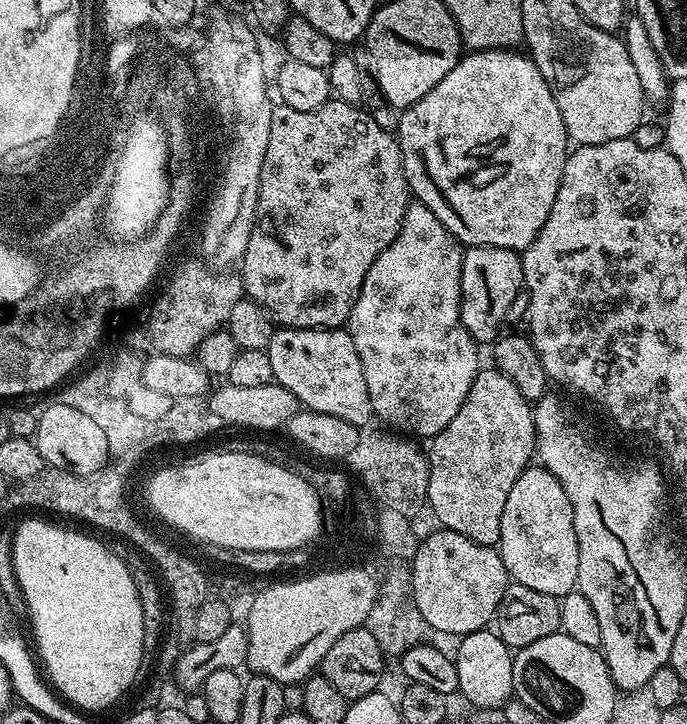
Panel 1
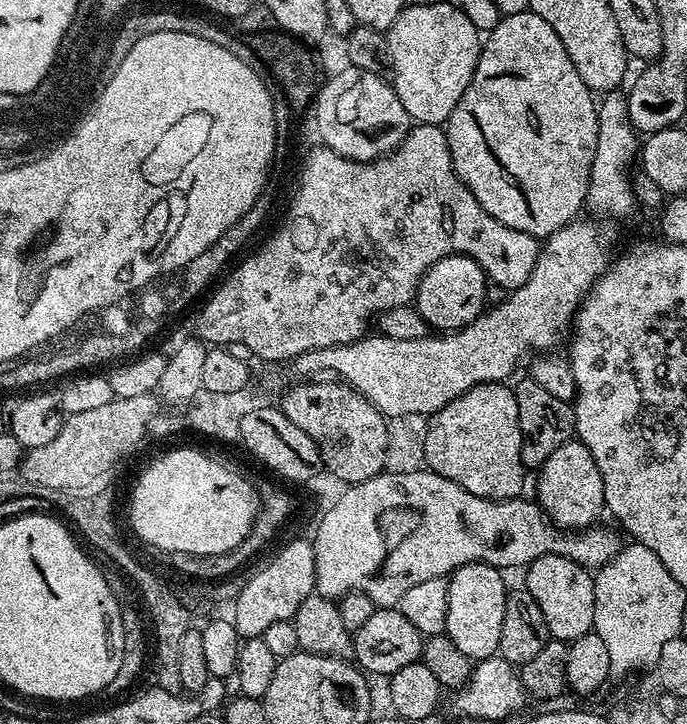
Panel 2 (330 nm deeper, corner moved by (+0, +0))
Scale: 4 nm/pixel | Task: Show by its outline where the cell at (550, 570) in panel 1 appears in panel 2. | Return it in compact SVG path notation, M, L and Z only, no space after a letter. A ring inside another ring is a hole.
M573 438L558 446L558 450L554 450L554 454L540 465L538 475L535 499L557 528L579 530L593 527L599 521L596 519L600 512L602 516L605 511L602 474L598 474L594 454L586 450L582 441Z

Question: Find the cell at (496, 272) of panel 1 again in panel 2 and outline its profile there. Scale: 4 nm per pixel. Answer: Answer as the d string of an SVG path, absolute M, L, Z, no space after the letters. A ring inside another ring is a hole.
M447 256L434 262L434 266L430 266L430 270L422 278L416 291L414 307L427 322L429 329L459 330L472 324L485 311L488 283L482 266L478 266L474 258Z

